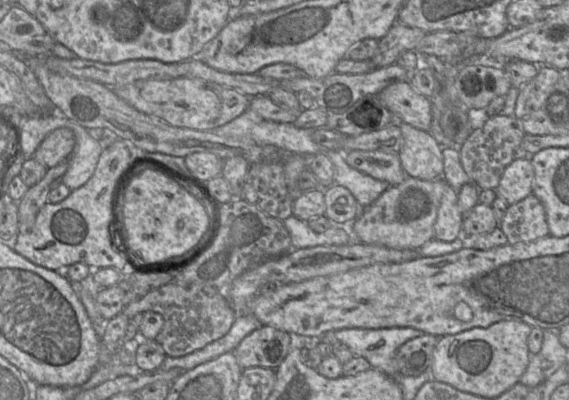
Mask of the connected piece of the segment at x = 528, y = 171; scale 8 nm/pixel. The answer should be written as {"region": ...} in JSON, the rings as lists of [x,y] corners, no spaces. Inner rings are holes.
{"region":[[[530,157],[514,159],[501,175],[496,195],[512,205],[532,193],[534,169]]]}

